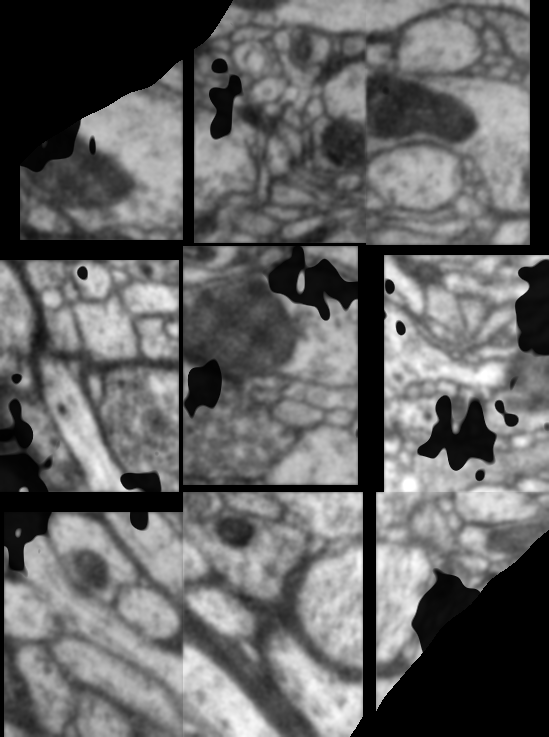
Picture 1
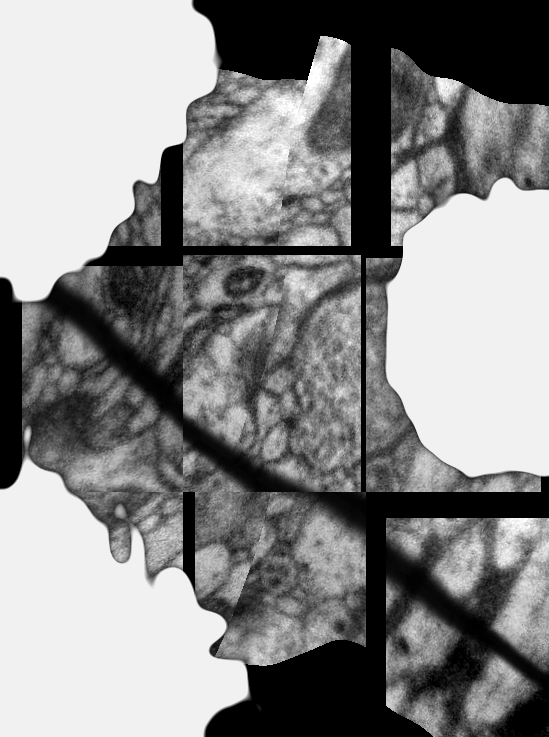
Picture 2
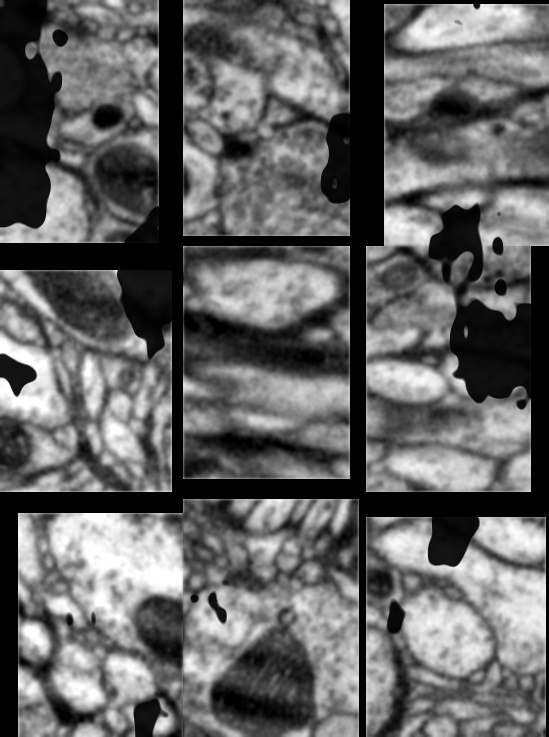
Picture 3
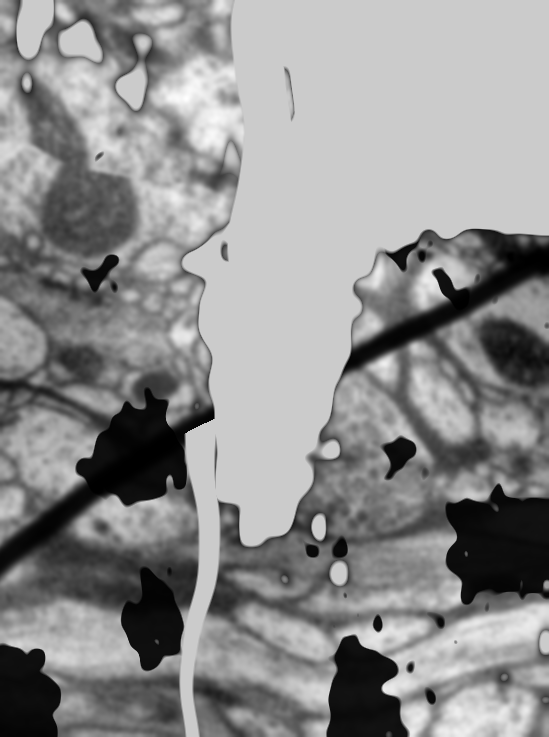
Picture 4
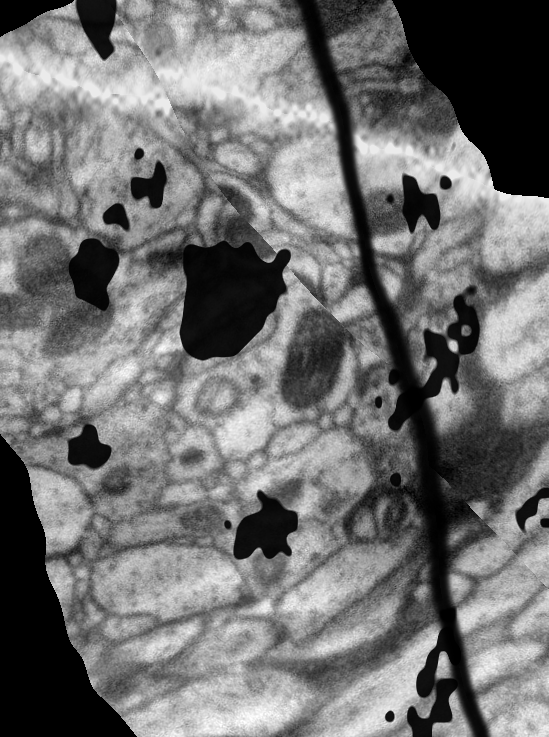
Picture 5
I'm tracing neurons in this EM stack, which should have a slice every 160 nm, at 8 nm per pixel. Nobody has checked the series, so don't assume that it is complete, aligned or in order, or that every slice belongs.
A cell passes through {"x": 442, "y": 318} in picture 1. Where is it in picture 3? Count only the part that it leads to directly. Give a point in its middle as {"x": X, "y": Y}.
{"x": 343, "y": 732}

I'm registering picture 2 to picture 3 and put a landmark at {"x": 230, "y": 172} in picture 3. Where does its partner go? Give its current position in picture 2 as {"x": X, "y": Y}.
{"x": 308, "y": 429}

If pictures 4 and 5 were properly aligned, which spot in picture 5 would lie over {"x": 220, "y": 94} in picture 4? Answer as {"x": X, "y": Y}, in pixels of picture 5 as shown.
{"x": 138, "y": 171}

